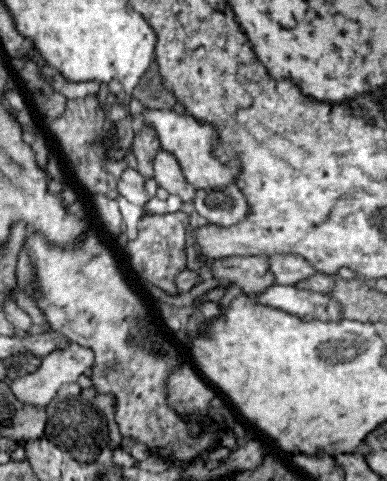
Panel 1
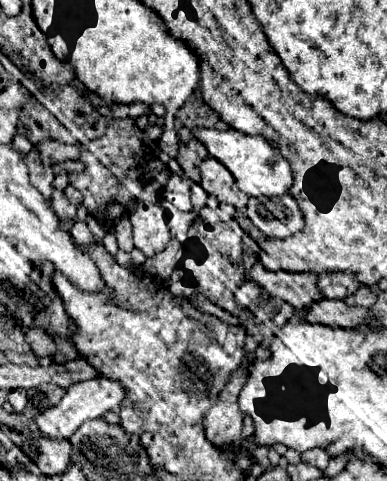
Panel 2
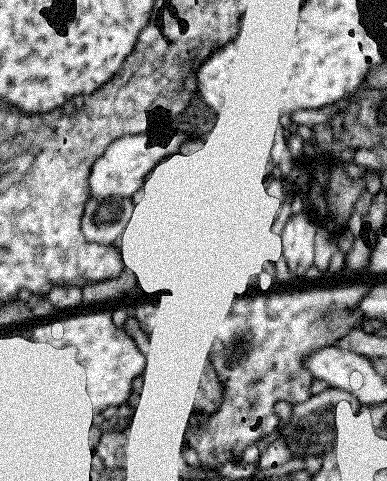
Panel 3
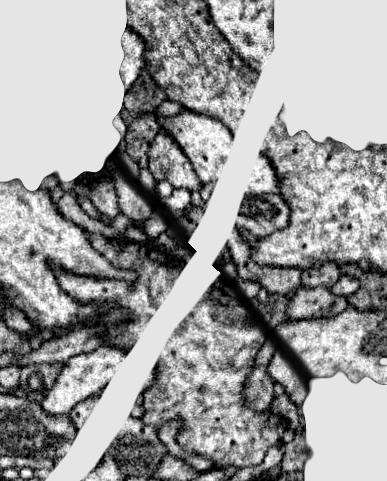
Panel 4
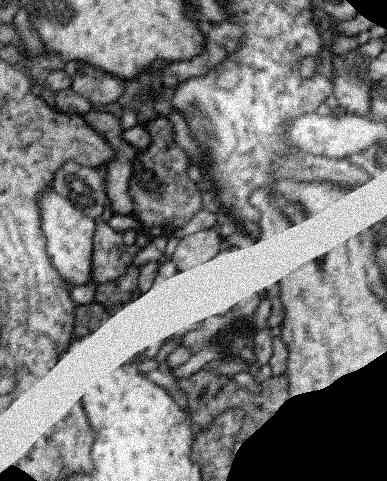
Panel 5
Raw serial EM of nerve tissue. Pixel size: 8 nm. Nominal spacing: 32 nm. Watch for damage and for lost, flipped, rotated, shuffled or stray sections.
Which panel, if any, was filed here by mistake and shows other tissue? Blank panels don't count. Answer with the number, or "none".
none

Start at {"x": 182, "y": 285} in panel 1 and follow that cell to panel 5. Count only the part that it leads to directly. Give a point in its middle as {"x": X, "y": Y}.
{"x": 139, "y": 136}

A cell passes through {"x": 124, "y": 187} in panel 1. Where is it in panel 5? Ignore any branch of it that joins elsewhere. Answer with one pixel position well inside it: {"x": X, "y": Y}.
{"x": 148, "y": 274}

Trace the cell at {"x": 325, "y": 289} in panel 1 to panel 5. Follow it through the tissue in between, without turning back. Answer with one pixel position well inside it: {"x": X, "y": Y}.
{"x": 56, "y": 81}

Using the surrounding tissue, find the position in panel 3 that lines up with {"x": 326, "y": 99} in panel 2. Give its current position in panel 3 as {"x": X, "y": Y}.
{"x": 75, "y": 94}

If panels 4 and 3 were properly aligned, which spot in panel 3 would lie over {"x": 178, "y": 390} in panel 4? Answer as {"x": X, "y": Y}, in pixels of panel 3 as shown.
{"x": 277, "y": 377}

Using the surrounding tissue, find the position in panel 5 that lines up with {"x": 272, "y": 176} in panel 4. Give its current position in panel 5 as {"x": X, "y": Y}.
{"x": 49, "y": 210}

